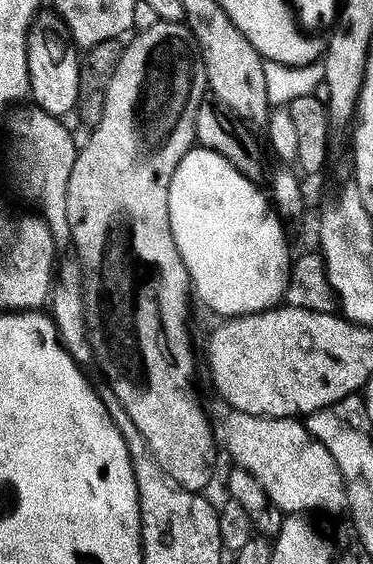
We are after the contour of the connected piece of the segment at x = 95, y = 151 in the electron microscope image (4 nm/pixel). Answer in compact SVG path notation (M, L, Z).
M157 19L154 27L146 27L135 34L132 42L124 45L122 55L118 59L118 67L114 67L114 75L110 75L110 83L106 87L106 103L102 107L102 119L91 126L88 142L75 150L72 157L72 170L66 183L66 219L68 233L72 237L72 245L76 248L78 263L83 269L82 284L89 302L100 297L100 317L104 322L100 329L104 332L104 353L108 356L108 365L112 370L108 377L112 380L110 391L122 399L122 407L126 407L126 415L134 423L134 427L146 439L150 451L158 458L160 465L182 487L192 493L200 493L208 485L212 477L212 456L216 453L216 445L212 442L212 425L200 406L200 397L196 394L196 357L192 354L192 333L188 330L188 293L190 297L190 282L186 263L174 243L174 235L170 231L170 183L174 179L174 171L178 171L178 163L194 147L196 132L194 119L200 102L206 96L208 80L206 67L202 63L202 55L194 35L189 31L184 21L162 21Z

